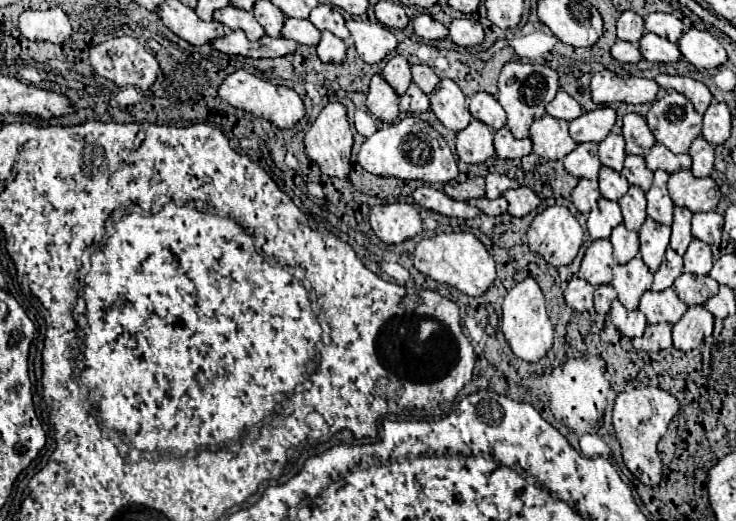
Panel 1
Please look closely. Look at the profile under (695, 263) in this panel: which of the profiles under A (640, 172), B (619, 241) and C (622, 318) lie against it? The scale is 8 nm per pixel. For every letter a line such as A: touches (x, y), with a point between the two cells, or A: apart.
A: apart
B: apart
C: apart

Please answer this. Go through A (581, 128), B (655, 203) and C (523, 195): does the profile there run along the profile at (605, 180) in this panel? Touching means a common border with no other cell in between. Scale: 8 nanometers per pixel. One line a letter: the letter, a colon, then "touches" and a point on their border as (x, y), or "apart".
A: apart
B: apart
C: apart

